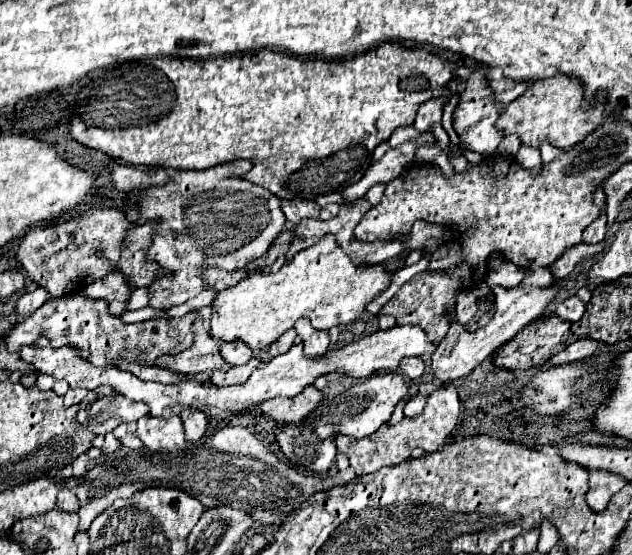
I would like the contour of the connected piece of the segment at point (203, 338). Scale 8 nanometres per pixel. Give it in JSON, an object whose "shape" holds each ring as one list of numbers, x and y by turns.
{"shape":[[200,314,194,322,193,330,195,339,190,348,178,354,162,353,158,356,158,364,152,364,152,366,166,368,182,376,232,368,232,364,228,364,220,356,220,342,208,334,208,330,204,328,204,318]]}

